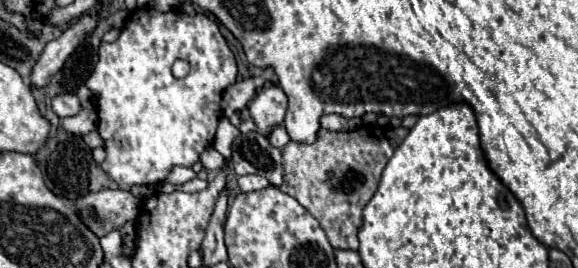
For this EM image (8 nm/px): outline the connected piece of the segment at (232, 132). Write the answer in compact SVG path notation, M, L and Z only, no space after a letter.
M222 117L220 125L218 125L218 131L216 131L216 141L214 141L216 151L220 151L228 159L230 151L232 151L232 143L238 135L240 135L238 127L234 127L226 117Z

